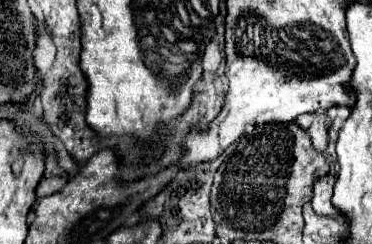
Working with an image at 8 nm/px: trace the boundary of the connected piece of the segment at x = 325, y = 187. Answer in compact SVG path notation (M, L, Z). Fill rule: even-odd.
M326 175L320 177L314 183L314 195L312 195L312 207L316 213L320 215L328 215L328 217L340 217L338 209L332 205L332 189L334 189L336 177L334 175Z

